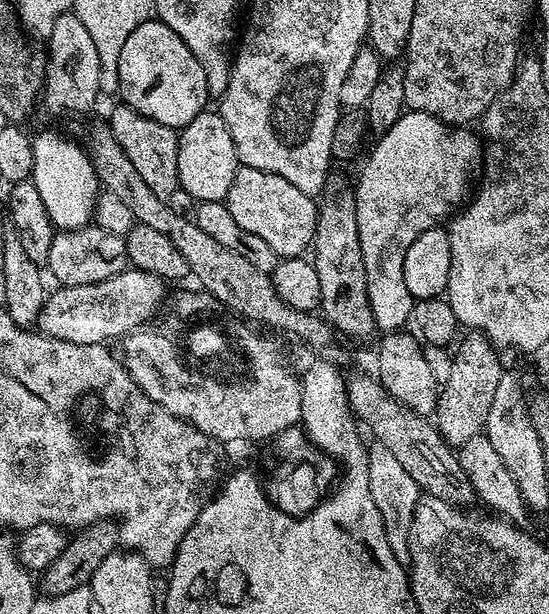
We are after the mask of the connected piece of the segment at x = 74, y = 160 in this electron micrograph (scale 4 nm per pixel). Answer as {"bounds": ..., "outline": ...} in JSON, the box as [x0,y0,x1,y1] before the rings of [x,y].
{"bounds":[32,131,100,231],"outline":[[[42,131],[33,136],[34,173],[32,182],[48,209],[48,217],[55,228],[71,231],[73,227],[85,227],[91,222],[94,204],[100,194],[100,184],[90,157],[81,142],[73,143],[54,131]]]}

